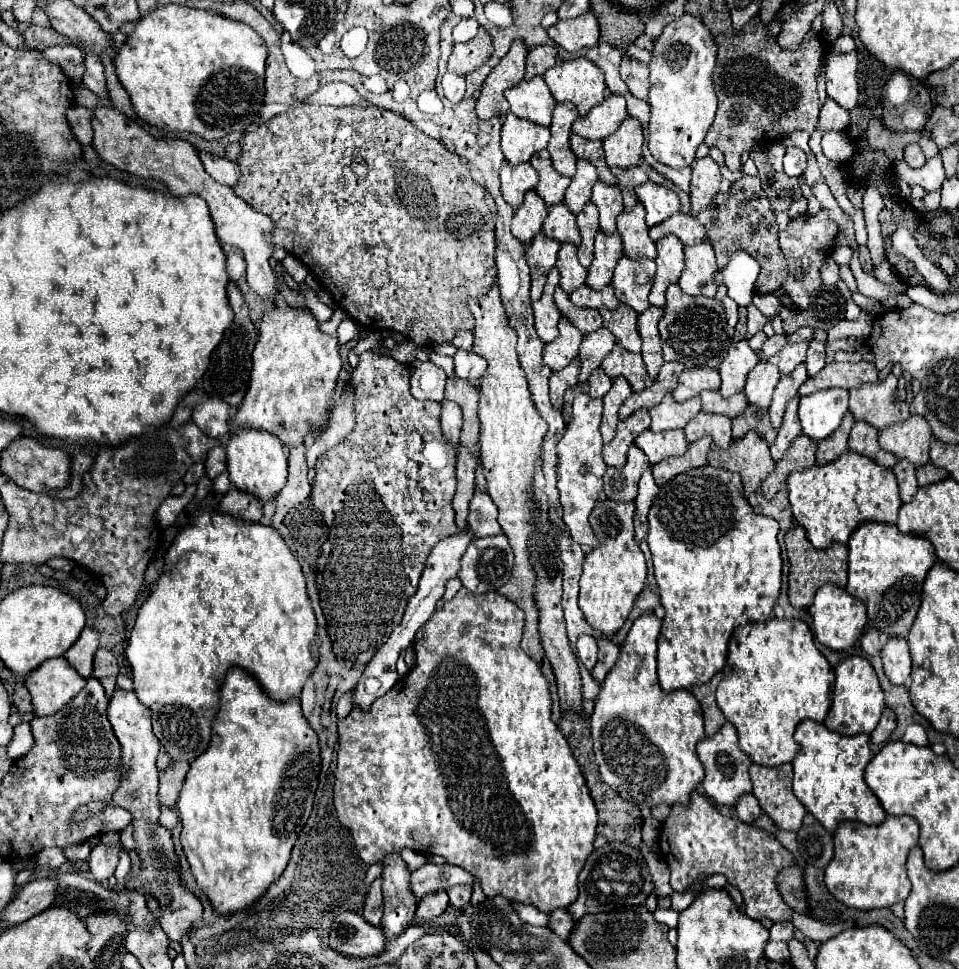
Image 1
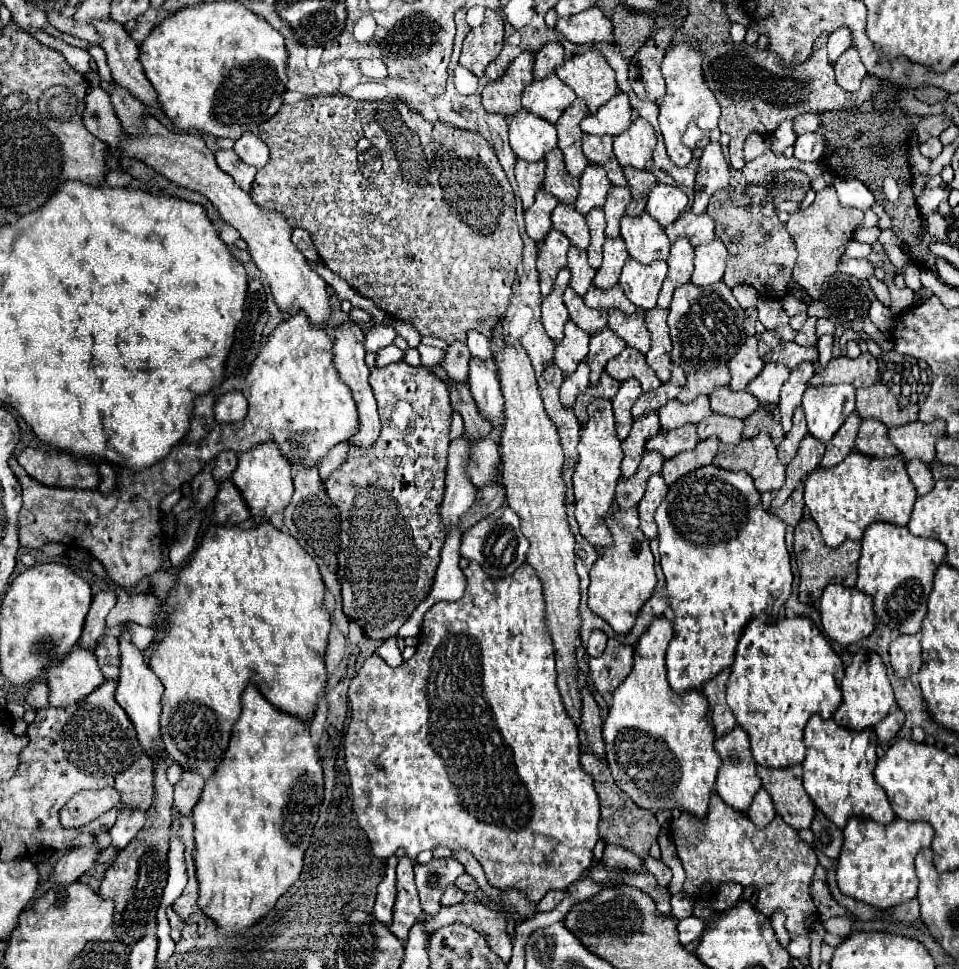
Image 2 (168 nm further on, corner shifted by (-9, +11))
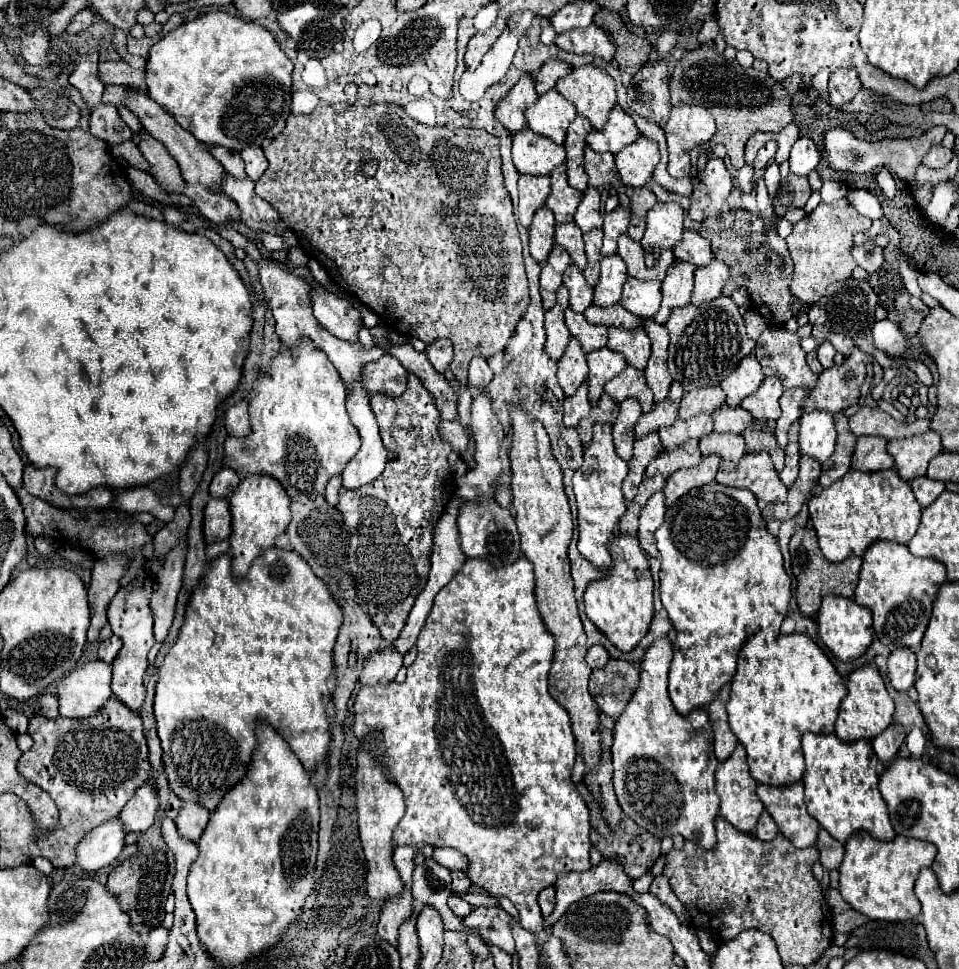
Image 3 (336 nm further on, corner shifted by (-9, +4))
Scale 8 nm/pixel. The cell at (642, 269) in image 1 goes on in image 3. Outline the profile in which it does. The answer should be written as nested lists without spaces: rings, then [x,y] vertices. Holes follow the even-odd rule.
[[[627,278],[623,286],[621,306],[639,318],[653,318],[661,304],[661,282]]]

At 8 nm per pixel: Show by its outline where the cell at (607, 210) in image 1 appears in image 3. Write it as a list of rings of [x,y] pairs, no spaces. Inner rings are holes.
[[[617,206],[613,212],[605,214],[605,224],[603,224],[605,240],[603,240],[601,256],[611,256],[611,254],[615,254],[617,238],[627,232],[627,228],[629,228],[629,218],[631,218],[631,210],[629,210],[629,208],[621,208],[621,206]]]

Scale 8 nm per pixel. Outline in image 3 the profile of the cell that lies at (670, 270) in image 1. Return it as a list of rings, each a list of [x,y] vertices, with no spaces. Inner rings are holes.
[[[677,262],[667,270],[667,276],[661,284],[661,310],[655,314],[657,324],[665,324],[671,316],[671,310],[677,306],[685,306],[691,302],[691,292],[693,292],[693,272],[695,266],[687,262]]]

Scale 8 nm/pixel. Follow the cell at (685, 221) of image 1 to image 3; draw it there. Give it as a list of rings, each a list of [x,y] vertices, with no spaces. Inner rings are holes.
[[[685,230],[683,240],[673,248],[673,254],[675,258],[695,266],[705,266],[709,260],[713,260],[709,242],[697,230]]]

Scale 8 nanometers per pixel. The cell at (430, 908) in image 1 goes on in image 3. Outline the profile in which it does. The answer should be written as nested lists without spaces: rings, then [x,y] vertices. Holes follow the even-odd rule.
[[[451,894],[449,896],[449,908],[453,910],[453,914],[457,914],[457,916],[461,916],[461,918],[465,918],[473,908],[471,908],[471,904],[467,904],[461,896],[457,896],[457,894]]]

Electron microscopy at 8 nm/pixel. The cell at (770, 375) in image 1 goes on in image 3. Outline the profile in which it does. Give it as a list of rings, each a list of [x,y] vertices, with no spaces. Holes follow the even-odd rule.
[[[777,376],[765,378],[759,390],[741,402],[741,408],[751,412],[755,420],[777,420],[781,416],[779,408],[781,394],[783,394],[781,380],[777,380]]]

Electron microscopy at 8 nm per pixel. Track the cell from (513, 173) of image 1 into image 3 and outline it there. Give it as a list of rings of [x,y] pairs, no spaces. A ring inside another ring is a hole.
[[[519,176],[519,206],[517,218],[519,222],[529,228],[533,214],[545,206],[545,200],[551,192],[549,176]]]

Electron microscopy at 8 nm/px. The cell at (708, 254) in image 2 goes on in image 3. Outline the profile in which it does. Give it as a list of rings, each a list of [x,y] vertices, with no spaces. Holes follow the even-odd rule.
[[[713,260],[707,266],[701,266],[695,270],[695,290],[691,304],[705,304],[717,296],[721,296],[721,290],[729,278],[729,268],[721,264],[721,260]]]

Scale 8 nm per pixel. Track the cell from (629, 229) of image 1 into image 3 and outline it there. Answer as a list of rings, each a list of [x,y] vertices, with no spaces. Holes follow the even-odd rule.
[[[623,234],[619,238],[619,246],[617,246],[617,254],[625,260],[627,264],[627,274],[637,278],[637,280],[663,280],[665,278],[665,270],[673,264],[673,252],[663,252],[663,258],[659,258],[659,264],[653,268],[645,266],[645,250],[639,242],[633,242],[627,234]]]

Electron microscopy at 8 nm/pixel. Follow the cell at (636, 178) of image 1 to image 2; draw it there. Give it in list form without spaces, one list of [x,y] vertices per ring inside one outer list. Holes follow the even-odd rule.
[[[623,167],[625,171],[625,177],[627,177],[627,183],[629,183],[629,189],[631,189],[631,203],[627,205],[627,215],[631,217],[637,217],[645,211],[645,205],[647,205],[647,193],[649,189],[657,183],[655,175],[647,169],[631,169],[631,167]]]

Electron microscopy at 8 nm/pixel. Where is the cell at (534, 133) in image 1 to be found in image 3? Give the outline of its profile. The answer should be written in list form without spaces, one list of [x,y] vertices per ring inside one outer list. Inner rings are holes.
[[[531,128],[513,136],[513,164],[519,174],[549,176],[551,170],[565,162],[565,148],[541,138]]]

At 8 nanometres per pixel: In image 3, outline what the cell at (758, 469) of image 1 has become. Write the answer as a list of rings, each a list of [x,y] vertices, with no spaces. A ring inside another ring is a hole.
[[[767,452],[745,454],[737,464],[721,460],[717,478],[719,484],[747,488],[761,504],[785,502],[787,488],[781,484]]]

